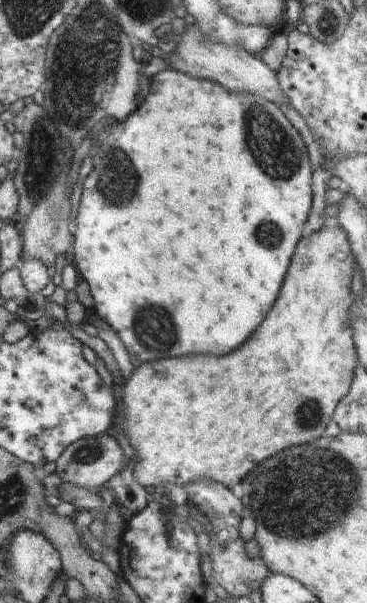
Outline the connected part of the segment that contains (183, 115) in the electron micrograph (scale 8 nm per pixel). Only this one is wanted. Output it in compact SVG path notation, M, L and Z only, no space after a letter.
M171 68L159 71L150 80L151 93L147 95L147 99L140 100L137 109L125 121L107 120L101 128L95 144L99 145L99 151L92 152L93 169L83 183L75 220L72 235L73 259L79 278L89 284L94 299L93 311L117 333L129 355L135 355L143 362L164 360L187 353L227 355L259 327L279 295L293 251L303 236L303 228L312 208L314 168L301 134L291 125L280 107L267 99L251 93L227 91L213 81L197 79Z

